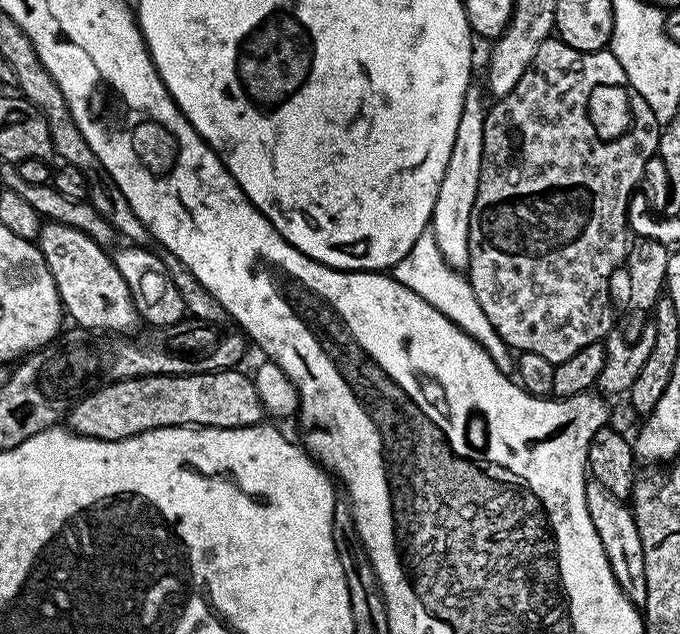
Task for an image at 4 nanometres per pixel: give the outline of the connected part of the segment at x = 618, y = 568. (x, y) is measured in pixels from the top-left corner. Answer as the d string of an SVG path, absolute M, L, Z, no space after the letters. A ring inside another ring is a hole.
M595 482L586 483L586 510L590 510L590 522L598 530L602 550L610 562L610 570L626 598L637 606L646 602L646 562L642 554L642 538L638 534L636 520L632 517L631 507L625 501L614 498L606 486Z

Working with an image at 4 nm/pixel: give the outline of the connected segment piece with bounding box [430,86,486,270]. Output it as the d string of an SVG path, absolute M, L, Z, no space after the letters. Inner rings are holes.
M476 86L469 87L462 102L462 118L458 118L458 130L454 134L454 146L450 149L450 162L446 162L446 174L442 174L442 186L438 186L438 198L434 198L430 231L442 258L450 267L467 269L470 262L470 210L474 210L474 198L478 198L478 178L482 174L482 142L484 141L484 117L486 103Z

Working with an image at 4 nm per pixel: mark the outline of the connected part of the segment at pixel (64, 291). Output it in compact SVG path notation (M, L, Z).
M44 222L40 226L38 247L46 266L50 266L50 274L54 274L64 311L73 325L113 334L128 334L137 327L138 313L130 286L118 274L115 259L104 253L105 245L94 242L82 230Z

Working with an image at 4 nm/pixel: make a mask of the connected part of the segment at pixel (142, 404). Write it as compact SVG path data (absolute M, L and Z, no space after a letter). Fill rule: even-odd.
M227 368L221 372L199 372L193 376L138 376L135 380L119 380L113 384L105 384L91 392L88 395L77 400L71 405L70 411L66 417L66 424L71 431L78 436L89 436L95 440L125 440L131 436L137 436L143 432L149 432L155 428L245 428L261 423L265 419L266 413L262 402L258 398L256 390L256 381L251 375L240 372L236 368Z

